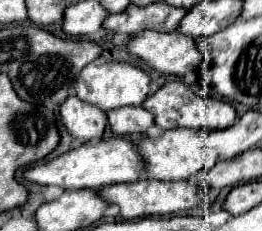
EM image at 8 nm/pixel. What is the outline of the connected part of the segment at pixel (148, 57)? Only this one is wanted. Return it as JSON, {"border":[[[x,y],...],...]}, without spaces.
{"border":[[[145,30],[131,38],[127,52],[137,60],[143,60],[147,66],[159,74],[185,76],[199,66],[199,50],[193,44],[193,38],[181,36],[177,30],[171,34],[155,34]]]}

